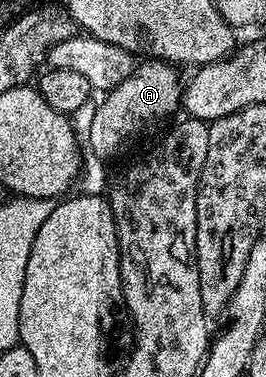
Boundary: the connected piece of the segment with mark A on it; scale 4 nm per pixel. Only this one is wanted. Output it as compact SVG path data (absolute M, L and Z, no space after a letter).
M153 59L142 64L128 75L128 79L105 94L106 101L97 102L88 134L89 152L102 161L109 162L110 157L116 156L141 131L142 125L162 121L169 113L179 112L184 85L181 80L178 82L178 77L174 74L175 66Z

